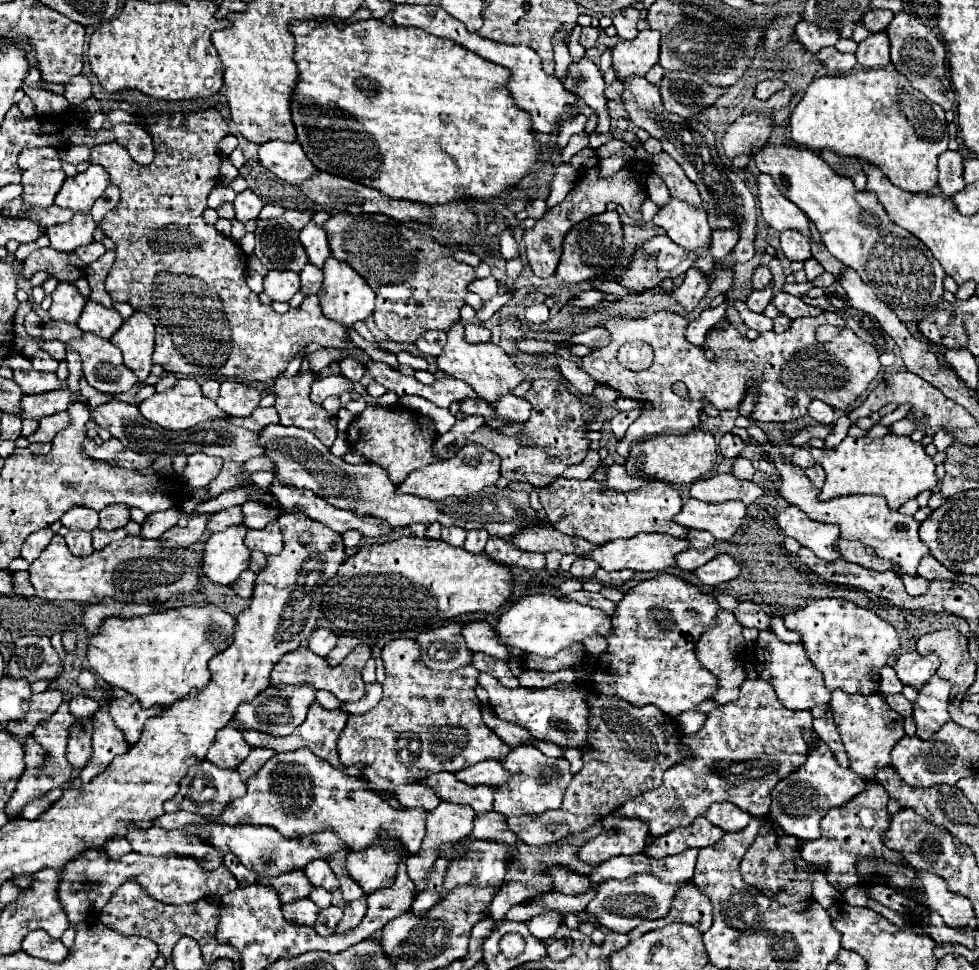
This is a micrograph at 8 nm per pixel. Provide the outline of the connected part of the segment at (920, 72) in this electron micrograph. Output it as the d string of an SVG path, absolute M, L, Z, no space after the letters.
M904 11L896 13L884 31L890 37L890 53L894 69L900 71L912 83L914 89L924 93L930 101L938 103L944 111L952 109L956 93L952 89L950 79L946 77L946 43L918 17Z

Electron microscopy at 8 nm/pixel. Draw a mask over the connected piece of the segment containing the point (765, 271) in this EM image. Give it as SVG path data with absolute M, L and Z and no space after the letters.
M758 265L754 269L754 273L752 273L752 287L754 289L762 289L762 287L766 287L770 283L770 279L772 279L770 269L766 265Z

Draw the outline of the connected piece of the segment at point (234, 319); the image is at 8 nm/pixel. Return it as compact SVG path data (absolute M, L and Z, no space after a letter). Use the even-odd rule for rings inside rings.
M210 107L210 109L202 109L202 111L196 111L196 113L190 113L190 115L182 115L182 113L134 113L134 115L142 115L142 127L150 133L152 141L154 141L154 161L150 165L138 165L134 159L130 159L128 151L124 147L120 147L118 143L100 143L92 149L92 155L90 155L90 163L98 163L102 167L106 167L106 171L110 173L110 179L114 185L120 187L120 203L112 209L112 213L108 213L104 217L104 221L100 223L100 227L104 227L106 235L116 243L116 263L112 265L108 277L106 277L106 291L108 295L114 299L114 301L124 301L124 303L130 303L136 311L144 311L150 315L152 323L156 325L156 347L154 347L154 355L152 355L152 361L162 365L166 371L170 373L180 373L180 375L188 375L188 377L218 377L218 375L224 375L224 379L240 379L244 383L250 383L250 381L270 381L270 379L276 379L282 371L286 371L288 363L298 357L306 347L308 343L320 343L322 347L328 347L328 349L340 349L340 351L348 351L350 357L358 359L364 367L368 367L370 375L382 383L386 389L394 391L398 397L404 397L404 395L420 395L428 401L432 401L434 405L440 405L440 407L448 407L452 401L460 401L460 399L466 399L466 397L472 397L476 399L476 393L464 383L464 381L456 381L456 379L438 379L434 383L434 387L428 387L428 385L422 385L420 381L416 381L414 377L406 377L402 375L400 371L392 369L390 365L386 365L384 361L364 361L366 357L366 351L360 349L358 345L354 345L348 337L348 327L336 323L336 321L330 321L322 315L322 309L320 309L320 303L318 303L318 297L316 295L310 295L310 297L304 297L302 305L296 307L296 309L290 309L288 313L284 315L278 315L270 305L264 305L256 293L252 293L252 289L248 289L246 281L244 281L244 271L246 271L246 255L242 253L242 249L238 247L238 243L234 243L232 239L220 235L214 225L208 225L202 221L202 211L206 207L206 197L208 197L208 187L214 187L218 183L218 167L220 167L220 153L218 153L218 143L220 139L224 139L230 129L228 129L228 123L224 121L222 113L216 109L216 107ZM196 365L204 365L204 367L210 367L214 371L196 371Z

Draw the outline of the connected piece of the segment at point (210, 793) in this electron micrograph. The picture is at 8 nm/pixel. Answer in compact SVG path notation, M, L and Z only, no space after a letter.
M204 761L204 763L196 763L196 767L190 767L188 773L184 775L184 779L180 781L180 791L168 801L164 803L164 811L192 811L198 815L220 815L222 809L232 801L238 799L246 793L246 783L240 779L240 773L236 769L232 771L224 771L220 767L212 767L212 763Z

